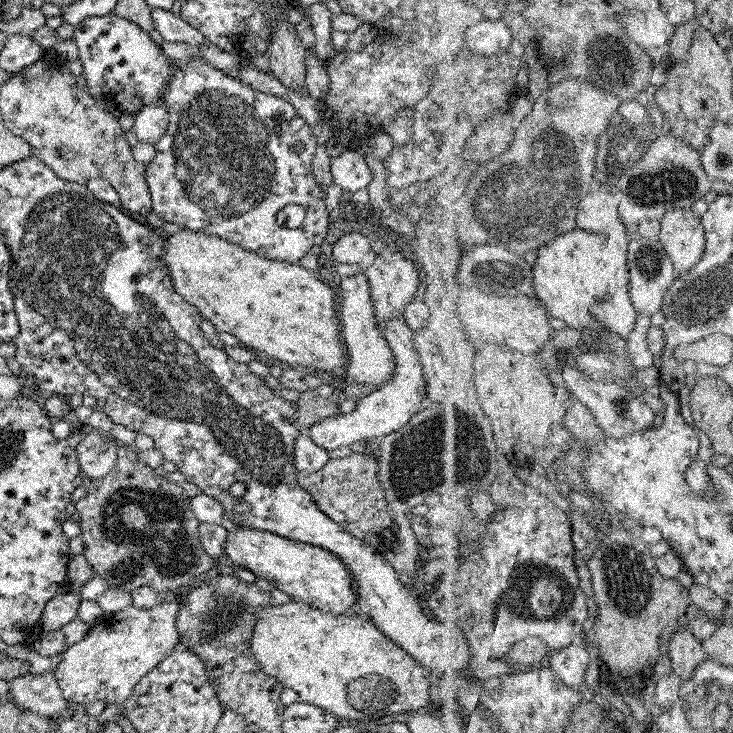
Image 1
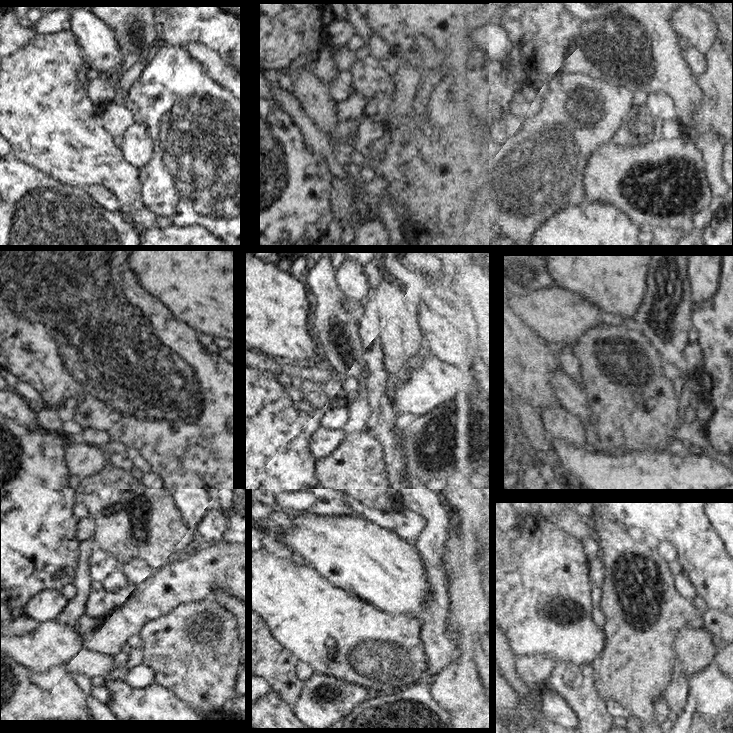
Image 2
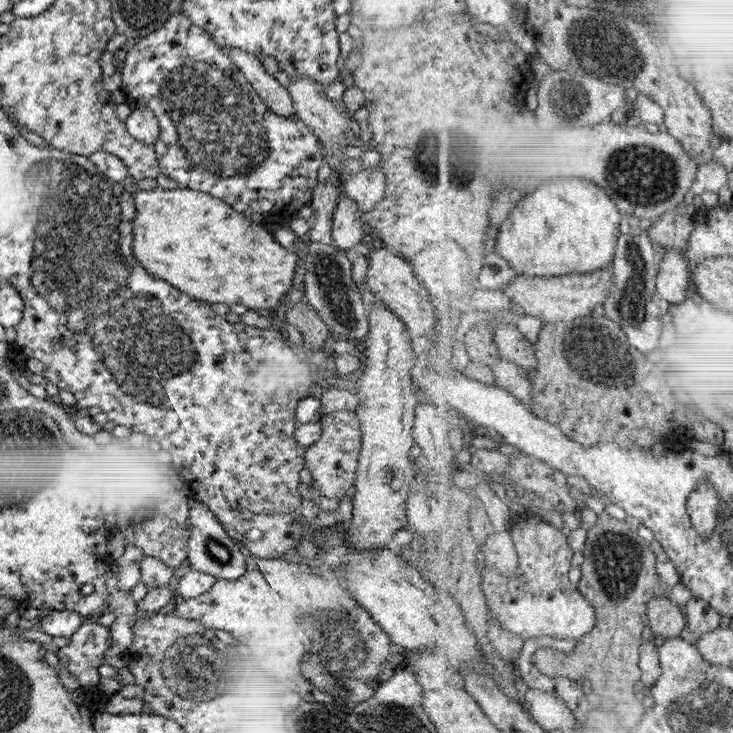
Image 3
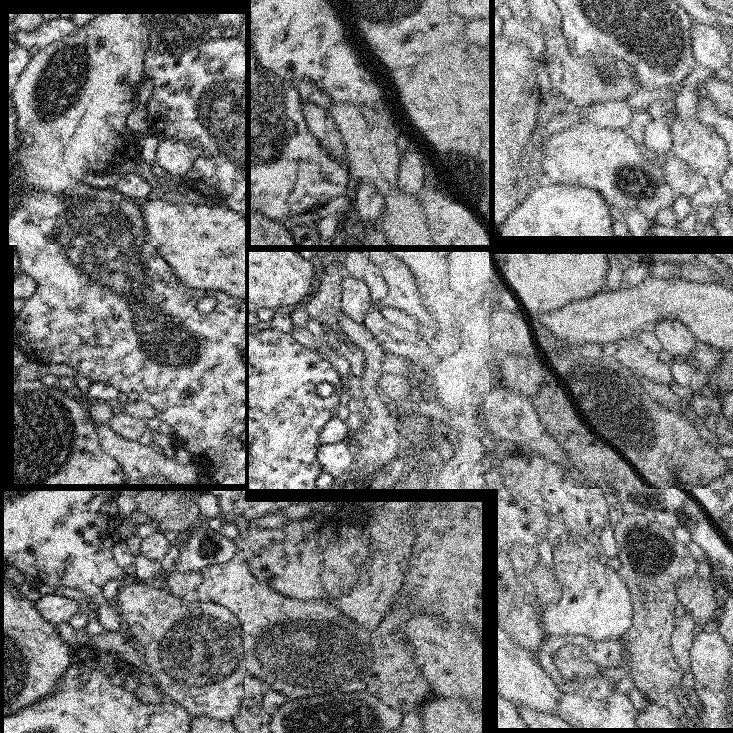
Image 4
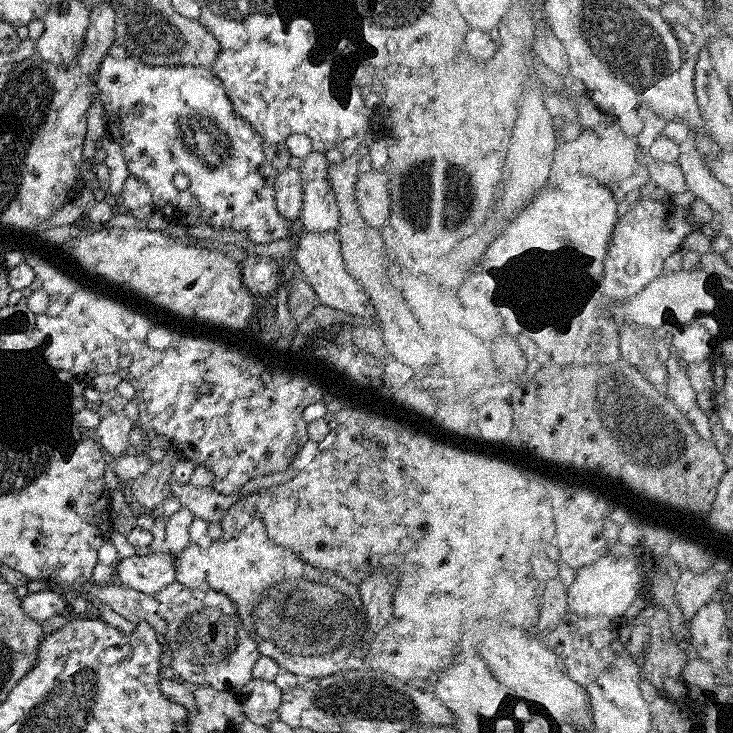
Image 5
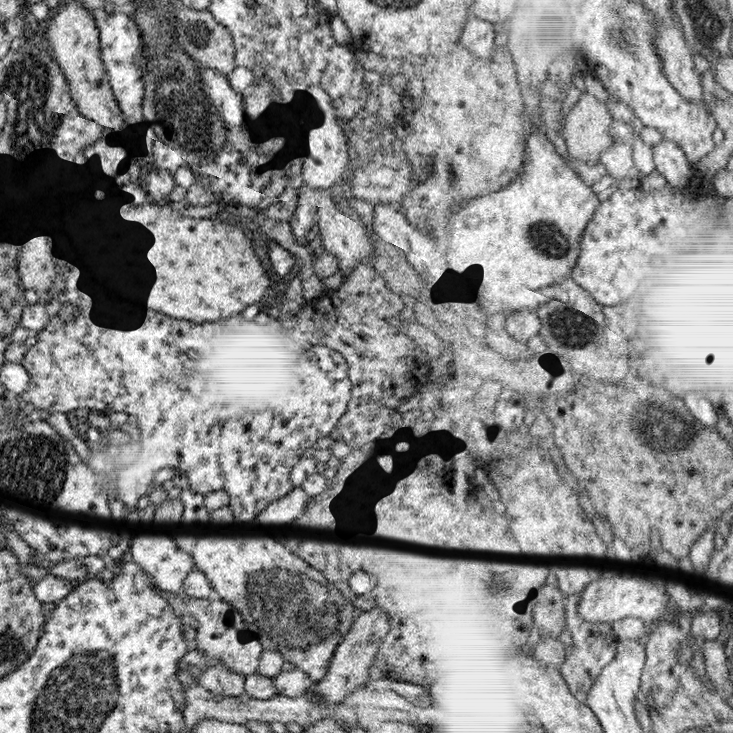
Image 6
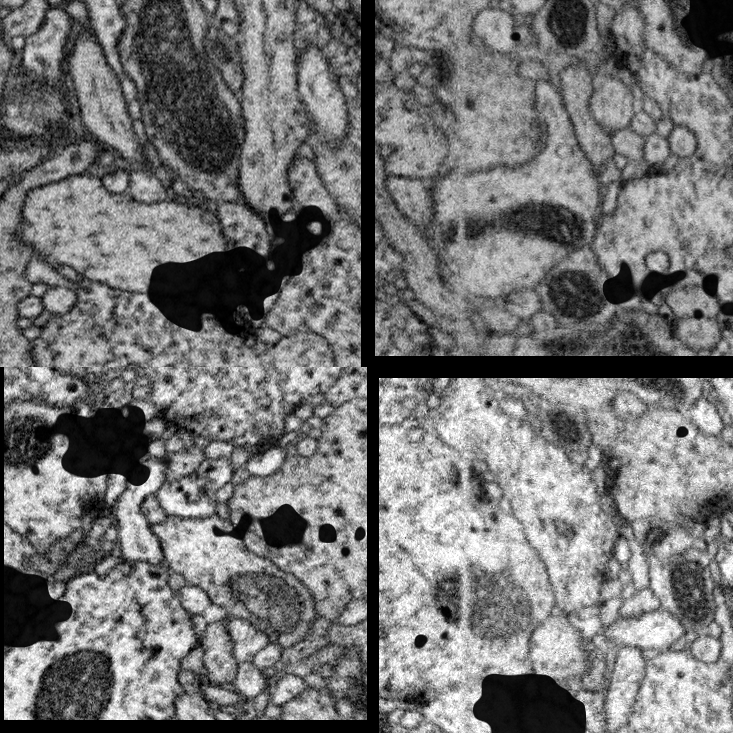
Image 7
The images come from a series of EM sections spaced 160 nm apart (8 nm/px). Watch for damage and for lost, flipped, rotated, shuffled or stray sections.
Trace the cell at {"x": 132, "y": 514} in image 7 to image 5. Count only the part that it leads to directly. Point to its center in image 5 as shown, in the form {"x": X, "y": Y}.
{"x": 152, "y": 574}

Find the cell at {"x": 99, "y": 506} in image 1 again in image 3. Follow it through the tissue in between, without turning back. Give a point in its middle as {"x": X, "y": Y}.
{"x": 152, "y": 516}

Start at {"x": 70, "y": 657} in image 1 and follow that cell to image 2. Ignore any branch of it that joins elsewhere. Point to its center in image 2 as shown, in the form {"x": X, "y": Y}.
{"x": 339, "y": 635}

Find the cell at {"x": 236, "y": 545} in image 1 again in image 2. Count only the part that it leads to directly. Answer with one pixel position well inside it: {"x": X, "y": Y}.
{"x": 370, "y": 562}

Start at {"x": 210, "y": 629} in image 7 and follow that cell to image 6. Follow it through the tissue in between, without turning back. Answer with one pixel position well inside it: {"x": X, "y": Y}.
{"x": 216, "y": 679}

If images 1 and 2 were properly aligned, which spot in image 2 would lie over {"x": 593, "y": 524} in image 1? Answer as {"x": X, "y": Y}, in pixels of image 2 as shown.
{"x": 605, "y": 540}

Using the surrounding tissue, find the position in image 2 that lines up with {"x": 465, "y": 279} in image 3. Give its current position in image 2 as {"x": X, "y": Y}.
{"x": 484, "y": 292}

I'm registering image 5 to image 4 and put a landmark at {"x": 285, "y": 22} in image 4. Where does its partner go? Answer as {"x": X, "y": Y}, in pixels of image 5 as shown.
{"x": 244, "y": 58}

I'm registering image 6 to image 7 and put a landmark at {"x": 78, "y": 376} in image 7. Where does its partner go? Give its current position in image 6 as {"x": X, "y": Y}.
{"x": 82, "y": 409}

